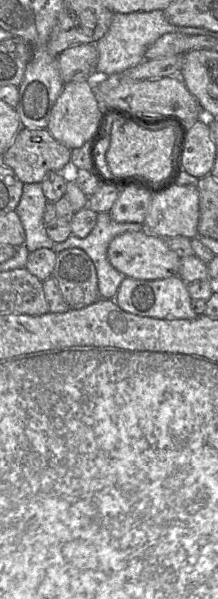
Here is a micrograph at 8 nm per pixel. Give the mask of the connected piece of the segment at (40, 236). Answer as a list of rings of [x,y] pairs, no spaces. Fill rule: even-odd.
[[[24,183],[17,212],[25,230],[25,245],[29,252],[40,248],[52,249],[55,243],[48,237],[43,220],[46,205],[41,183]]]

